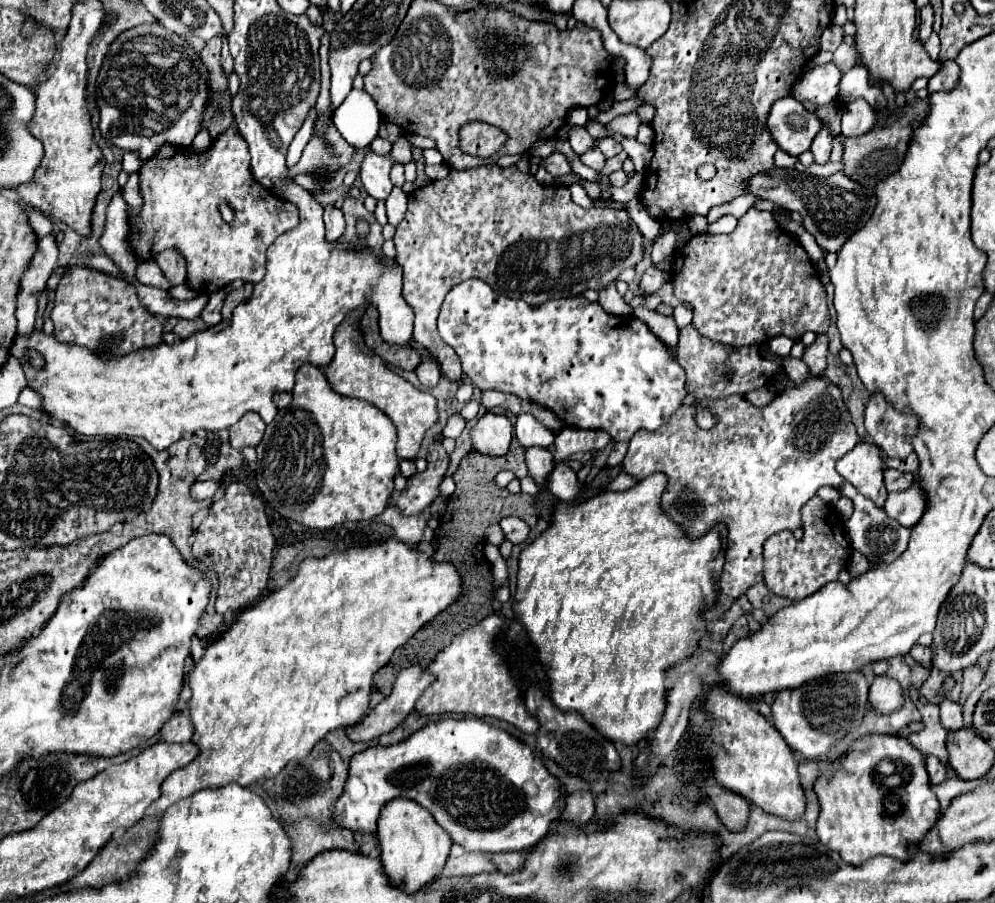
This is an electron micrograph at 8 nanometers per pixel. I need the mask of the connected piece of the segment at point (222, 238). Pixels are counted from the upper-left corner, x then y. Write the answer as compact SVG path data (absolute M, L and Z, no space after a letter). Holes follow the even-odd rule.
M226 131L220 135L206 151L206 161L190 155L188 151L178 151L174 145L164 145L152 159L144 161L140 169L140 191L144 197L144 207L138 217L132 219L130 245L138 257L152 259L164 249L176 247L188 263L186 283L198 293L216 291L236 279L258 283L266 273L266 249L282 233L296 227L300 221L300 211L294 203L278 199L270 189L258 185L250 171L248 145L238 131ZM230 199L234 209L234 221L224 223L218 213L218 203Z

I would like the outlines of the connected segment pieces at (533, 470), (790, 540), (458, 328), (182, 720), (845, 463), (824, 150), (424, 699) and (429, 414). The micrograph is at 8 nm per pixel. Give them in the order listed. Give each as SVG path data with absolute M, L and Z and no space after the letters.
M528 447L526 451L526 465L528 465L528 473L536 479L536 483L540 487L544 487L548 473L554 467L552 461L552 453L544 447Z
M812 497L802 511L804 537L796 541L790 531L772 535L763 546L764 581L768 589L780 597L800 601L816 593L830 581L838 581L840 571L848 565L852 547L846 539L844 524L834 507L824 503L820 497Z
M468 279L446 295L438 317L438 333L458 353L464 375L480 389L496 389L536 401L554 411L568 427L604 429L614 441L630 441L638 429L658 429L686 397L686 375L680 363L642 321L632 315L610 315L596 301L590 303L584 297L546 301L530 307L524 301L494 293L480 279Z
M176 713L172 719L162 727L162 739L168 743L188 743L194 735L192 721L186 713Z
M858 443L836 461L836 471L864 497L872 499L878 507L884 507L888 493L882 481L882 459L876 445Z
M824 125L822 131L816 135L816 139L814 139L812 147L810 147L810 151L812 151L816 163L820 163L820 165L828 163L828 159L830 159L830 151L832 151L832 137L834 137L834 135L828 131L826 125Z
M488 615L478 625L468 627L458 633L452 643L442 649L436 659L428 665L428 671L436 675L432 685L420 695L416 703L416 711L420 715L440 715L440 713L458 713L458 715L474 715L474 717L498 717L522 731L536 733L540 729L540 721L528 715L524 705L522 691L512 679L504 659L494 651L494 641L502 631L504 621L500 615Z
M344 321L336 329L334 345L336 345L336 355L334 355L332 363L328 363L328 367L324 367L330 387L344 397L364 399L364 401L376 405L384 415L388 415L398 431L398 457L416 459L426 429L430 425L434 425L434 421L438 419L436 399L430 393L416 389L412 383L402 379L398 373L390 371L386 367L386 363L374 351L370 351L366 347L362 329L360 329L360 321L354 321L354 323Z

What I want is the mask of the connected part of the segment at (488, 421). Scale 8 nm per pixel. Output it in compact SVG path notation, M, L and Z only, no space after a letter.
M486 413L472 429L472 447L482 455L506 455L512 441L512 423L506 415Z

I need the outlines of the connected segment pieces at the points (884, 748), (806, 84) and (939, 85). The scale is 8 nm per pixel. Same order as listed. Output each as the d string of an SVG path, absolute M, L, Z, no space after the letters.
M868 733L854 739L852 747L836 761L836 765L816 777L814 793L820 803L816 823L818 839L826 847L838 851L840 857L850 865L860 865L876 855L888 855L902 861L908 859L910 849L916 847L918 851L918 841L934 827L940 815L940 805L924 767L924 755L920 755L920 751L916 751L908 739L898 735Z
M834 61L824 63L816 67L814 71L802 75L802 79L796 85L794 97L798 101L808 99L812 105L830 103L838 95L838 85L840 85L842 75L844 75L842 69Z
M944 61L942 71L936 73L934 77L930 77L928 91L930 93L952 91L952 87L956 87L956 79L958 77L960 77L960 67L956 67L956 61Z

